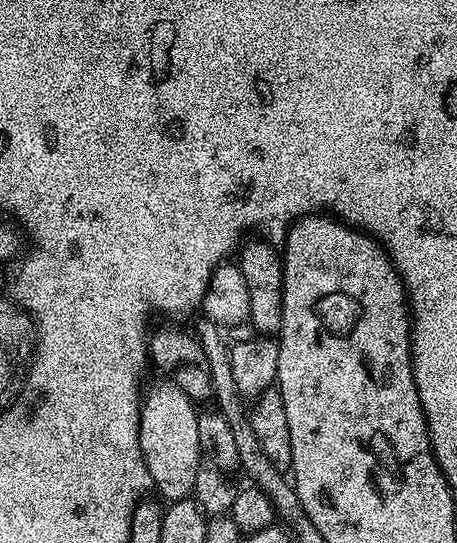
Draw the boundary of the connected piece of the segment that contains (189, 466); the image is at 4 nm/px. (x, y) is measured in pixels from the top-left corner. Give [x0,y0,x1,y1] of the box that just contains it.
[139,381,203,502]

